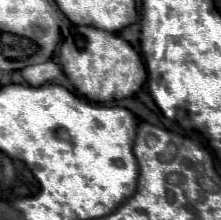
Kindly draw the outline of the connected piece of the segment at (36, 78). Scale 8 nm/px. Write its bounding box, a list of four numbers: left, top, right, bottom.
[20,60,62,86]

